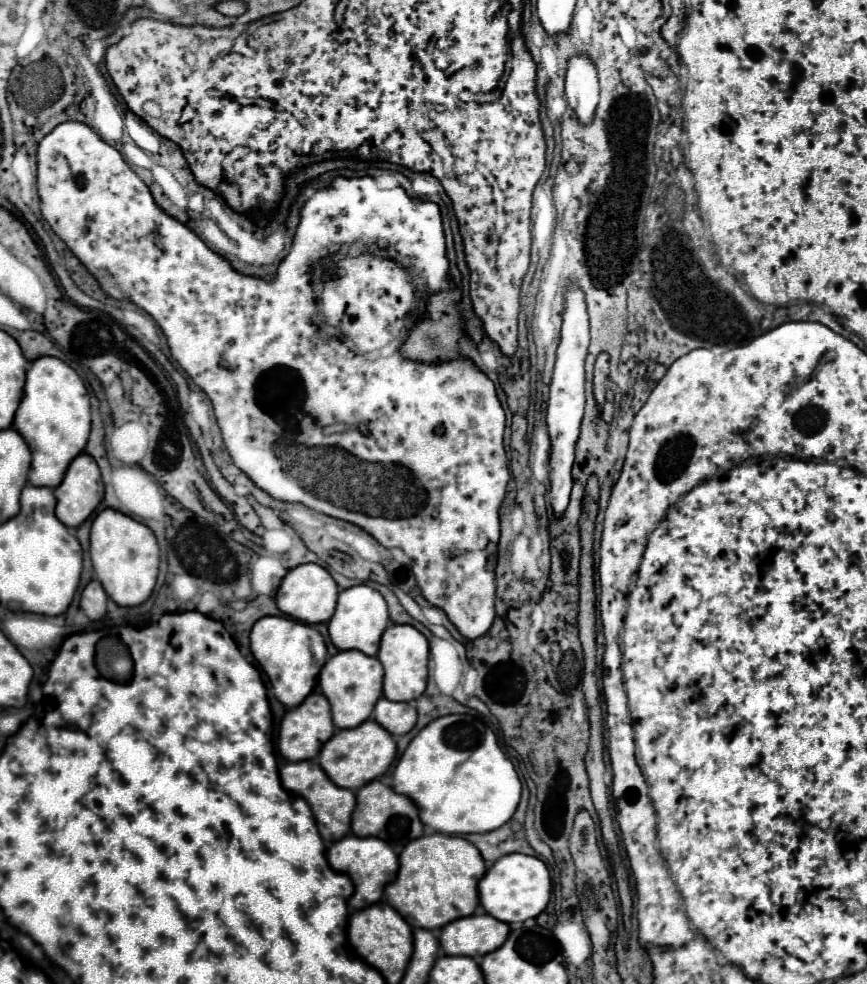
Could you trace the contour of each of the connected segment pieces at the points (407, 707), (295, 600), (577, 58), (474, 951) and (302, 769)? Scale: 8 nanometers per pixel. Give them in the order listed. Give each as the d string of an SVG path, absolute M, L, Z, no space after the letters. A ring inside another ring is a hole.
M379 698L373 710L373 720L391 734L407 734L417 720L417 710L409 702L391 702Z
M301 564L287 572L287 576L283 578L283 582L277 590L275 602L283 614L287 614L299 622L305 622L305 624L319 624L319 622L329 622L329 618L333 616L335 604L337 604L337 594L339 594L339 586L335 584L331 574L323 566Z
M573 54L567 60L565 96L571 108L577 112L579 120L589 124L599 102L599 82L597 68L587 54Z
M489 914L467 916L441 928L441 948L449 956L477 958L489 954L505 942L509 926Z
M305 760L305 762L287 762L281 770L281 784L283 788L287 788L289 792L301 796L307 800L307 804L311 806L315 820L317 820L317 828L319 834L323 838L323 842L327 846L331 846L333 842L341 840L343 836L349 834L351 828L351 812L355 808L355 794L351 790L345 790L333 782L329 782L327 774L321 770L321 766L315 760Z

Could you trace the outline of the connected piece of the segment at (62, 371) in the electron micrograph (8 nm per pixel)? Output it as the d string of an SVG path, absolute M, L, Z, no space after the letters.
M53 356L33 360L27 370L23 398L15 412L13 428L25 438L25 442L29 442L29 450L33 454L29 484L47 488L59 486L69 462L83 452L91 428L89 396L77 372Z

